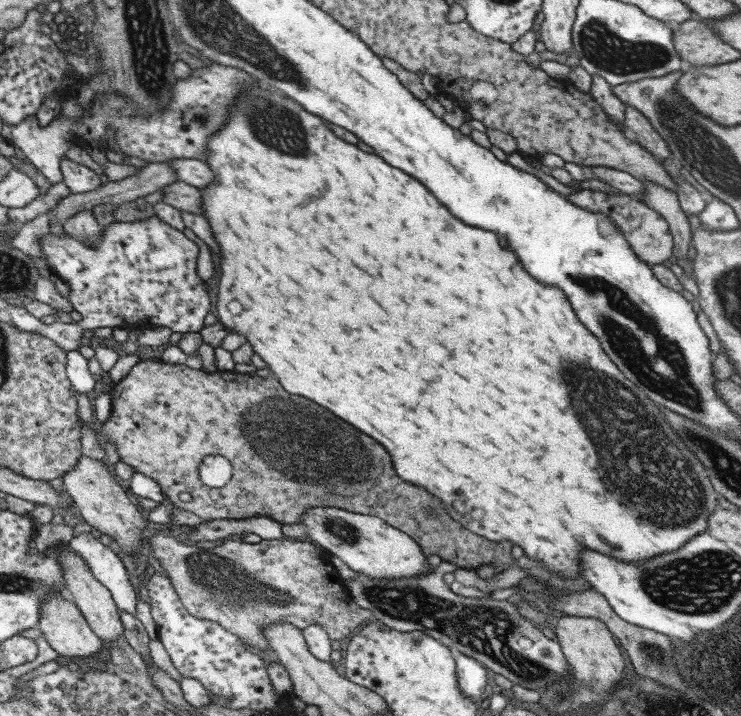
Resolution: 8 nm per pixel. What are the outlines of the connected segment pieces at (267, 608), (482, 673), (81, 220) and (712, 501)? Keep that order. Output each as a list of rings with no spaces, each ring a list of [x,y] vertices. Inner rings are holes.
[[[168,532],[153,534],[147,539],[147,543],[152,550],[151,556],[157,559],[165,570],[171,586],[188,613],[199,620],[213,620],[223,630],[239,636],[243,644],[263,654],[269,652],[269,645],[261,630],[273,622],[289,622],[301,631],[309,624],[319,624],[329,636],[329,640],[340,641],[350,637],[359,627],[373,618],[371,611],[359,607],[347,595],[343,578],[337,575],[323,551],[307,540],[283,536],[269,540],[261,539],[255,544],[222,540],[221,544],[213,548],[199,548],[180,544]]]
[[[459,654],[455,657],[456,679],[459,691],[465,697],[477,697],[487,684],[487,669],[475,659]]]
[[[81,210],[73,216],[69,216],[62,223],[62,228],[65,235],[81,245],[86,245],[89,249],[95,247],[102,238],[102,227],[91,214],[91,210]]]
[[[260,82],[253,84],[249,92],[243,92],[239,96],[235,96],[235,102],[231,104],[229,120],[213,136],[209,136],[209,140],[207,140],[207,156],[205,156],[203,162],[207,163],[209,169],[215,173],[215,180],[211,184],[207,184],[205,188],[199,188],[199,191],[201,191],[201,215],[207,220],[213,237],[219,242],[219,248],[221,248],[221,276],[219,276],[219,282],[217,282],[216,286],[217,290],[215,290],[217,295],[217,298],[215,298],[217,301],[215,310],[217,310],[217,318],[221,324],[226,329],[231,330],[231,332],[242,334],[246,338],[253,352],[267,365],[270,375],[275,376],[279,384],[283,386],[283,390],[287,390],[289,394],[303,396],[303,398],[307,398],[307,400],[323,406],[325,410],[329,410],[337,418],[345,420],[347,424],[351,424],[359,432],[363,432],[369,438],[373,438],[375,442],[379,442],[385,448],[385,452],[389,454],[395,474],[401,480],[405,480],[405,482],[409,482],[413,486],[425,488],[431,496],[435,496],[437,500],[441,500],[440,504],[444,512],[447,513],[447,516],[451,516],[464,529],[470,530],[473,534],[483,536],[493,542],[509,540],[509,542],[513,542],[513,545],[517,544],[523,550],[523,555],[527,556],[527,558],[537,560],[549,572],[555,572],[557,576],[569,578],[569,580],[581,576],[579,556],[581,556],[583,550],[593,550],[593,552],[599,552],[603,556],[609,556],[609,558],[621,560],[621,562],[641,562],[641,560],[649,560],[651,556],[656,556],[657,554],[675,552],[677,548],[681,548],[683,542],[687,542],[693,536],[705,532],[707,518],[719,506],[717,506],[717,492],[711,488],[711,482],[707,480],[707,474],[703,470],[703,464],[699,464],[699,460],[695,458],[695,454],[685,448],[685,444],[677,438],[675,432],[671,432],[669,424],[665,422],[663,412],[647,396],[643,396],[643,391],[639,390],[635,384],[623,376],[623,373],[607,357],[607,353],[601,349],[601,345],[599,345],[599,341],[597,341],[595,336],[577,320],[577,316],[573,314],[573,310],[571,310],[571,306],[569,306],[565,296],[560,292],[561,290],[557,290],[555,286],[539,284],[535,278],[531,280],[531,276],[527,272],[523,272],[523,268],[519,268],[515,256],[509,250],[499,248],[496,235],[493,236],[491,232],[483,232],[479,228],[471,228],[471,226],[461,224],[417,180],[413,180],[411,176],[399,172],[397,168],[391,168],[389,164],[385,164],[383,160],[379,160],[379,156],[367,154],[367,152],[360,150],[357,146],[351,146],[351,144],[343,142],[343,140],[335,138],[317,116],[311,116],[311,113],[301,110],[295,100],[284,96],[279,91],[265,86]],[[231,302],[239,302],[241,308],[231,306]],[[615,422],[623,428],[623,432],[629,432],[629,434],[621,434],[621,430],[615,430],[613,428]]]

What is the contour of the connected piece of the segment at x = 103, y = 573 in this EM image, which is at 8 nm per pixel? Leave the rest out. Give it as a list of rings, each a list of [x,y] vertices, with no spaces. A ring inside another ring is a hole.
[[[89,532],[71,537],[67,545],[85,560],[97,582],[110,592],[115,606],[135,616],[135,603],[138,601],[136,585],[125,573],[125,568],[115,553]]]

